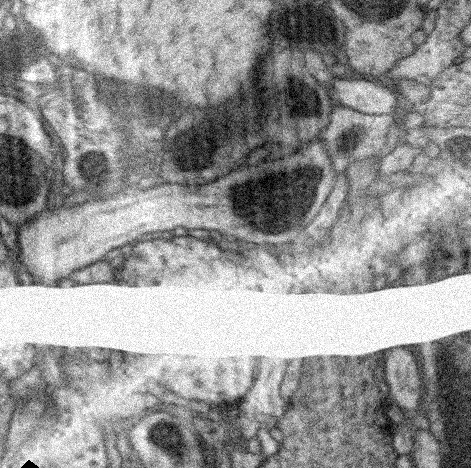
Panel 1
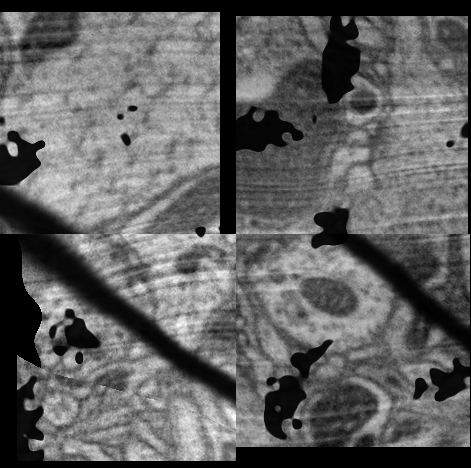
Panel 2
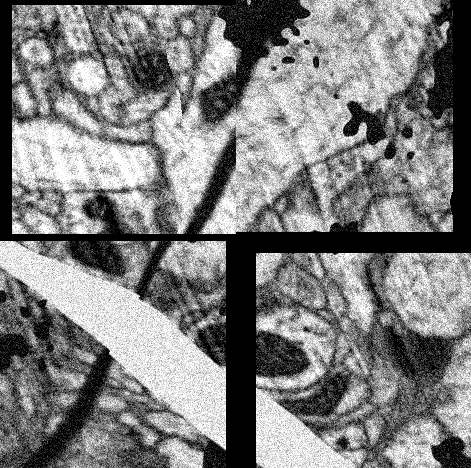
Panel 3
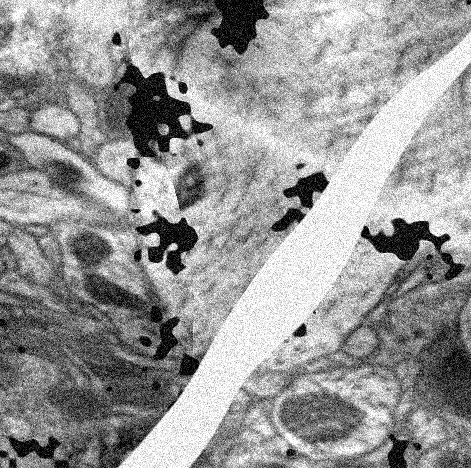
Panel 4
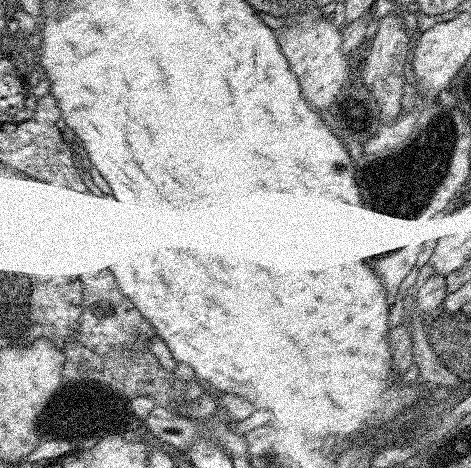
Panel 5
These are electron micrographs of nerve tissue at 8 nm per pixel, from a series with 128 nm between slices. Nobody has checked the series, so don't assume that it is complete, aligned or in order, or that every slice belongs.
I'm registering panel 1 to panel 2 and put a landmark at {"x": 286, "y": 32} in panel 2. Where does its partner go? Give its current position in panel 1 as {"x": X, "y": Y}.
{"x": 470, "y": 251}

